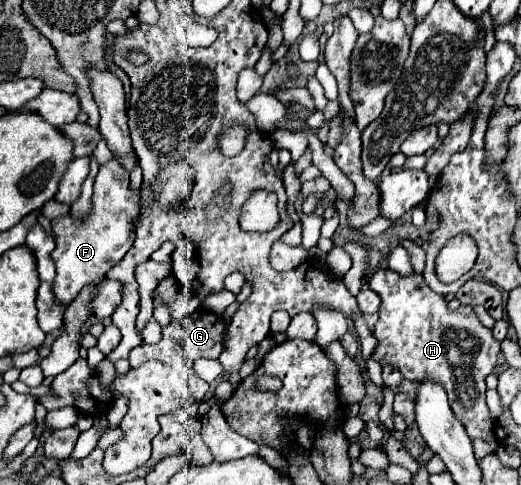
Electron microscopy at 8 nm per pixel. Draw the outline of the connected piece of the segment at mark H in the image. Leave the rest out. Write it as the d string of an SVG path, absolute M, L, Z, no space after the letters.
M379 269L369 277L369 289L381 297L379 321L373 329L377 339L373 359L397 367L409 381L435 381L441 385L449 395L455 417L465 425L469 437L495 445L495 425L485 403L485 377L497 365L501 347L491 329L481 325L469 305L451 311L447 301L433 293L421 275L401 277L395 271Z

